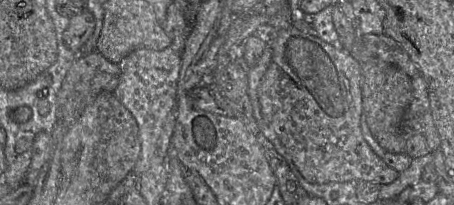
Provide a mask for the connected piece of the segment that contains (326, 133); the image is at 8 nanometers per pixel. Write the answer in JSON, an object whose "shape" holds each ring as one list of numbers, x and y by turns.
{"shape":[[293,25,272,33,269,47,271,62,258,89,262,118,279,137,303,178,313,184,363,181,383,185,395,181,399,173,375,154,362,135,362,71,352,54,326,43,315,32,302,32]]}

